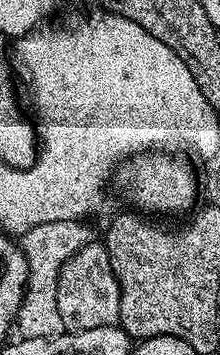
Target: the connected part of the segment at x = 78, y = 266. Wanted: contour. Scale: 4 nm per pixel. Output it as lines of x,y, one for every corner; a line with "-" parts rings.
101,242
83,243
60,269
60,277
56,287
56,305
60,309
60,321
64,321
66,331
83,331
84,329
100,329
112,327
118,323
120,317
120,289
112,269
110,254
106,252

